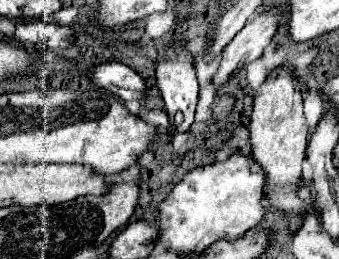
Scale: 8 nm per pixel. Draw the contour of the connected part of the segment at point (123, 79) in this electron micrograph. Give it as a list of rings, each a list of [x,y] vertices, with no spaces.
[[[100,62],[86,76],[96,86],[120,96],[122,100],[140,100],[144,96],[142,76],[120,62]]]

